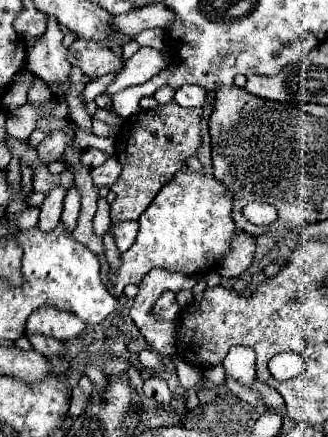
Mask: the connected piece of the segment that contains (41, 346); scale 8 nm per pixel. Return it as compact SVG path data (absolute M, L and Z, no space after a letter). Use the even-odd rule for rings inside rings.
M26 333L32 349L36 349L38 353L46 355L46 357L62 357L64 353L64 345L58 339L46 337L46 335L38 335L38 333Z

